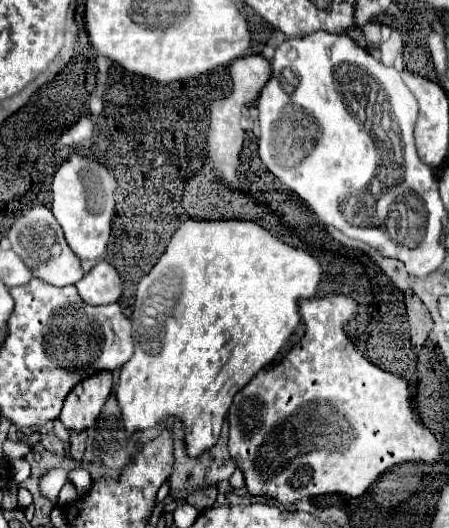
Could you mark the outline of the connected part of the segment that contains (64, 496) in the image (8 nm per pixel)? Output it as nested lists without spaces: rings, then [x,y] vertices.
[[[65,483],[63,489],[61,489],[61,493],[59,493],[59,505],[71,503],[71,501],[75,501],[77,497],[79,497],[79,493],[77,493],[77,489],[73,487],[73,483]]]

